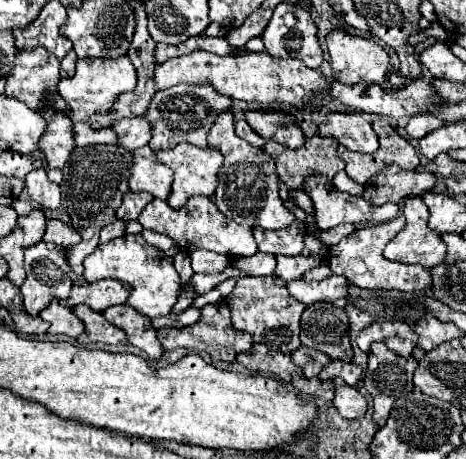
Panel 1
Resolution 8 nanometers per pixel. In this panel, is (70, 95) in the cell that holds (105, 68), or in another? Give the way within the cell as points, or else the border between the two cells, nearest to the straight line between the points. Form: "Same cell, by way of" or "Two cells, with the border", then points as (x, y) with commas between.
Same cell, by way of (87, 77)

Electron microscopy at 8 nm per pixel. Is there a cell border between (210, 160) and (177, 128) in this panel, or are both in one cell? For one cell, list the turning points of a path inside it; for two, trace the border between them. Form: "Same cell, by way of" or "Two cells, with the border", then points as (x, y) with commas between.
Two cells, with the border (155, 152), (175, 148), (179, 143), (184, 142), (190, 143), (191, 145), (196, 145), (200, 148), (209, 148)

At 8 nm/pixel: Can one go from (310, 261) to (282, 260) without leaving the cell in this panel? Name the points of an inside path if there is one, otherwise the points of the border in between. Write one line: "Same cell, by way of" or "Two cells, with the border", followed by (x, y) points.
Same cell, by way of (294, 272)

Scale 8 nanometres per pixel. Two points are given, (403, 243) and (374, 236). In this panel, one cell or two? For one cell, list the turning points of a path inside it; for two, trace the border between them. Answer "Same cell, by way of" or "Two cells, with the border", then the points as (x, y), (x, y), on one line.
Two cells, with the border (401, 213), (405, 218), (405, 226), (387, 243), (383, 251), (385, 259), (397, 263), (419, 264), (431, 270)

